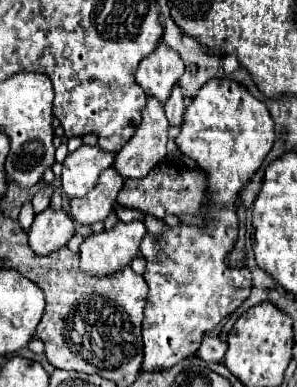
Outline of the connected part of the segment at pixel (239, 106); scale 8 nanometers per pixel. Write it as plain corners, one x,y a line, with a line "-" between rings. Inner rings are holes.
231,78
209,80
185,110
185,122
175,144
205,172
205,226
165,226
159,238
145,232
141,240
139,250
147,264
143,278
149,286
143,310
143,370
169,370
183,358
193,356
203,336
249,298
251,270
247,266
229,268
227,254
237,242
237,196
261,168
273,142
275,126
267,106

